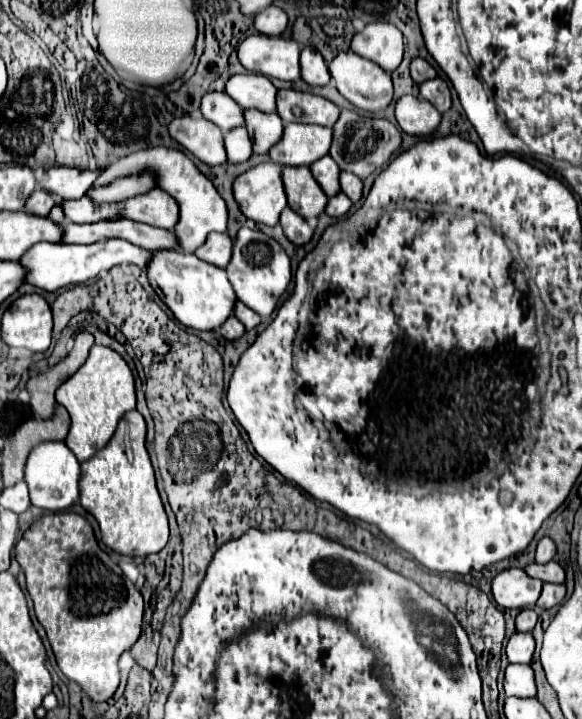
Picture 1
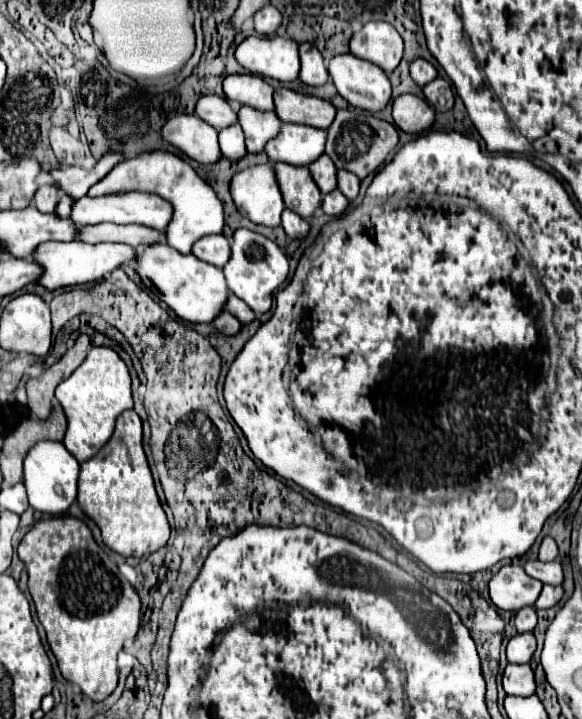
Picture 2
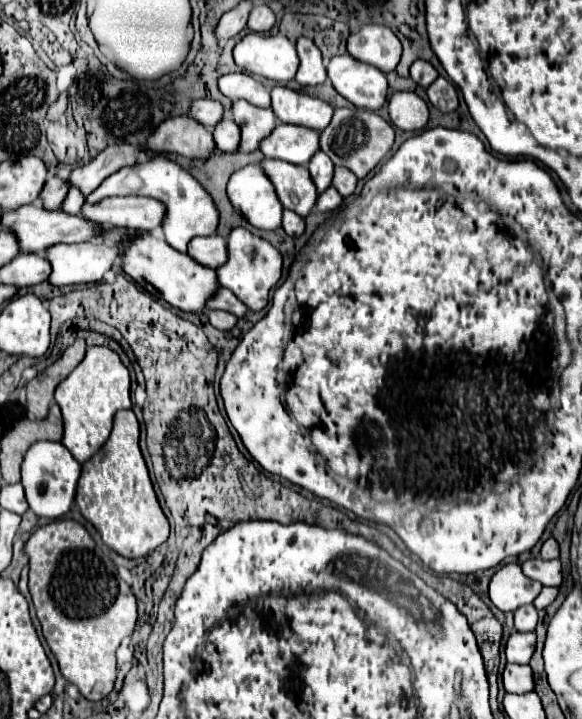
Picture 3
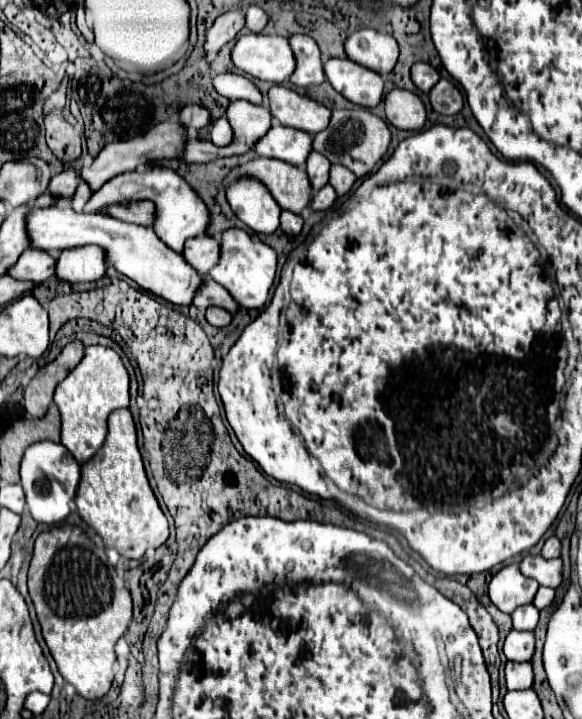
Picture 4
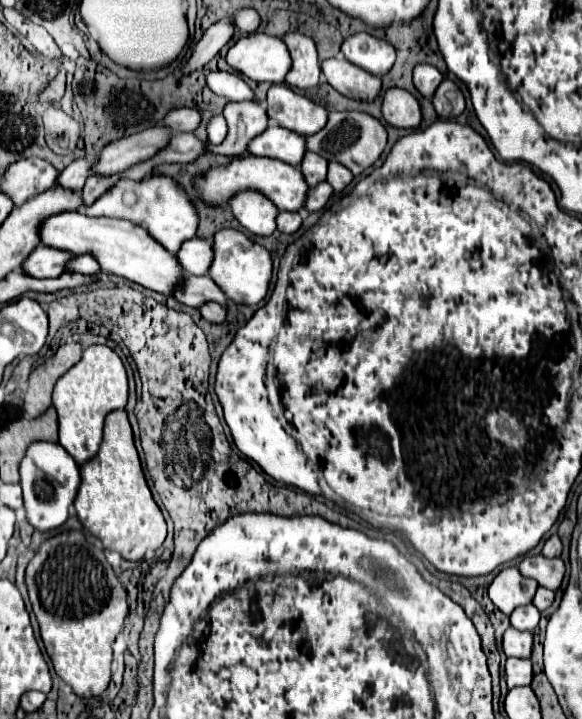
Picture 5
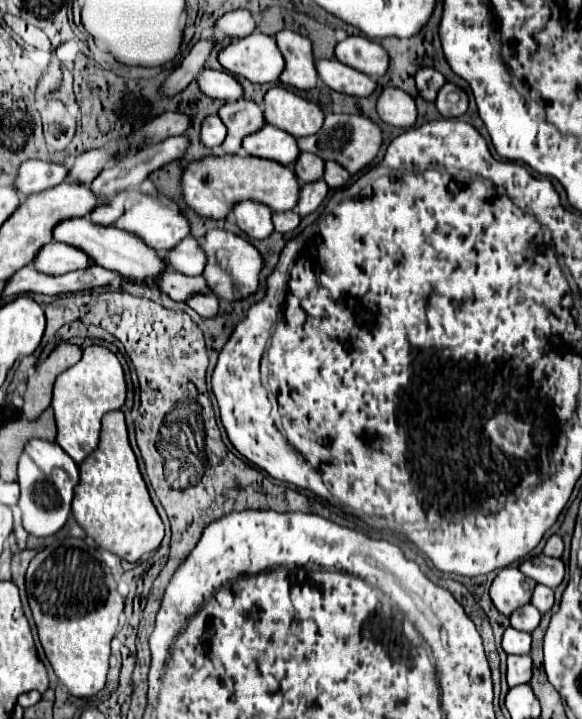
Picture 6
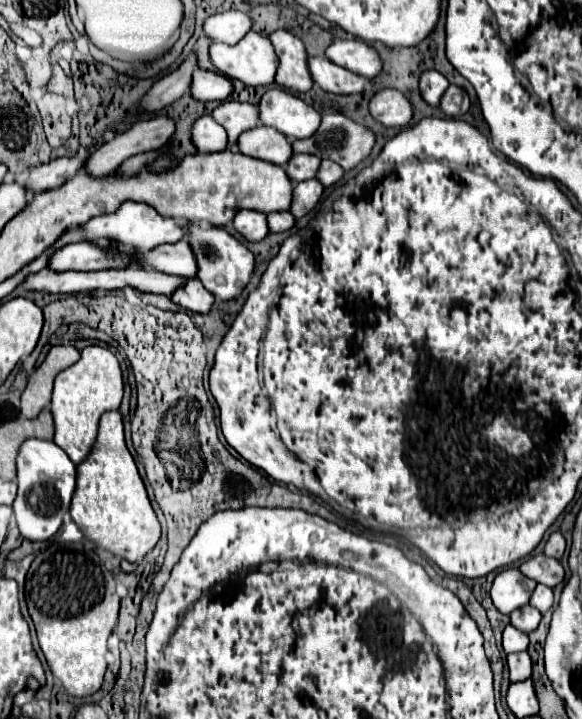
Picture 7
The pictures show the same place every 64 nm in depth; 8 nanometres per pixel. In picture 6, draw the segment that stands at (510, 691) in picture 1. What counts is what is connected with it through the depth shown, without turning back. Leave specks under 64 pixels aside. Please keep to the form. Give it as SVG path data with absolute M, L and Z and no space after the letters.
M508 656L506 678L508 678L510 688L518 684L528 684L532 678L532 658L530 656Z

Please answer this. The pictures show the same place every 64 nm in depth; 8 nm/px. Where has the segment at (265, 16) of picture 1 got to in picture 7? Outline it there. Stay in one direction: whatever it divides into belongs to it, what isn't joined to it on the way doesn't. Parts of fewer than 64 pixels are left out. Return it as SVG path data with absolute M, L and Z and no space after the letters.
M230 10L230 12L222 12L216 16L210 16L204 22L204 32L224 44L236 44L240 38L244 38L244 34L252 28L250 22L250 14L238 12L238 10Z

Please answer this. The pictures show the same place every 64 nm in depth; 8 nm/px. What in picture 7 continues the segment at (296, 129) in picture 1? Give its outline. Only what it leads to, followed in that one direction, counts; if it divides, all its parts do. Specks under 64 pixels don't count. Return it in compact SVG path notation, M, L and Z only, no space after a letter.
M256 126L238 138L238 150L252 158L262 158L280 166L286 166L292 158L292 142L270 126Z

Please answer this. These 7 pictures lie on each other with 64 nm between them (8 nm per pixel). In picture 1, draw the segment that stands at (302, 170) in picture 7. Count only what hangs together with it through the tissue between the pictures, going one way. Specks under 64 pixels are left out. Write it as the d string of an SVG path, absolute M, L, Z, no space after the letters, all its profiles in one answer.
M326 154L324 158L316 160L312 166L310 166L314 178L318 180L318 184L322 186L322 190L326 192L326 196L334 196L334 194L340 194L340 182L338 182L338 174L340 174L340 168L338 164Z

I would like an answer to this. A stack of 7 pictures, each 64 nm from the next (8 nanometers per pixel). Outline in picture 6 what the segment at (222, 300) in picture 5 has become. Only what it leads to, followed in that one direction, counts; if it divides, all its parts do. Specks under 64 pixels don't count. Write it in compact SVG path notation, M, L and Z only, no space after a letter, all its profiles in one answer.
M168 270L160 278L162 280L156 282L156 286L176 302L186 302L186 298L192 298L198 294L212 294L210 286L206 286L206 280L202 276L186 276L186 274Z

